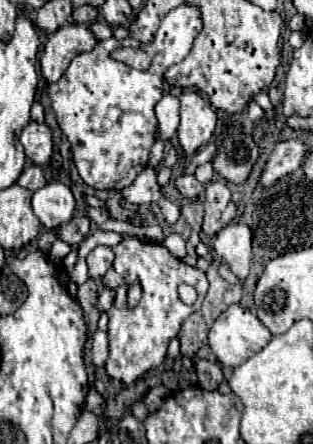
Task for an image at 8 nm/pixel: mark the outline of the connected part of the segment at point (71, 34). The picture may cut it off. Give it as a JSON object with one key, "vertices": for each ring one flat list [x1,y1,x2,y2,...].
{"vertices":[[65,24,53,32,41,54,41,74,47,82,57,82,67,70,69,62,81,54,91,52,97,40,85,24]]}

